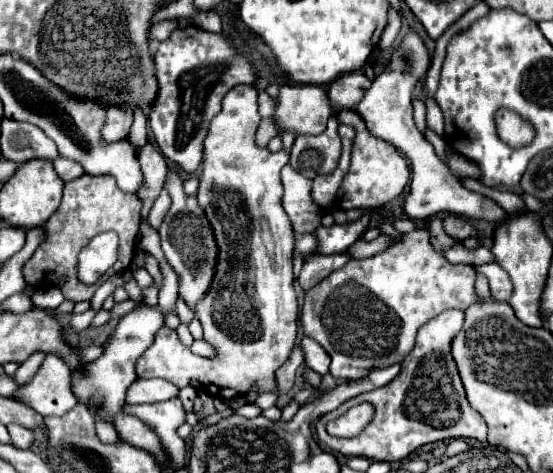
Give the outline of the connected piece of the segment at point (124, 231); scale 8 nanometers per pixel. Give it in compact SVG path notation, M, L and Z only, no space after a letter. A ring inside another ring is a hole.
M81 176L77 180L71 180L65 184L63 192L63 202L57 208L57 212L49 218L49 224L45 224L47 238L45 242L37 248L37 252L31 256L31 260L23 268L23 276L29 284L35 288L45 288L53 286L61 276L67 278L63 284L63 294L65 298L73 302L89 300L93 298L95 290L99 284L103 284L109 276L123 272L129 268L135 252L135 238L137 238L137 224L139 224L139 212L141 212L141 200L137 200L135 194L127 194L117 188L117 182L113 176ZM105 230L115 230L119 234L119 260L113 270L107 272L105 278L101 278L95 286L83 286L77 278L77 254L89 238L93 238L99 232Z

